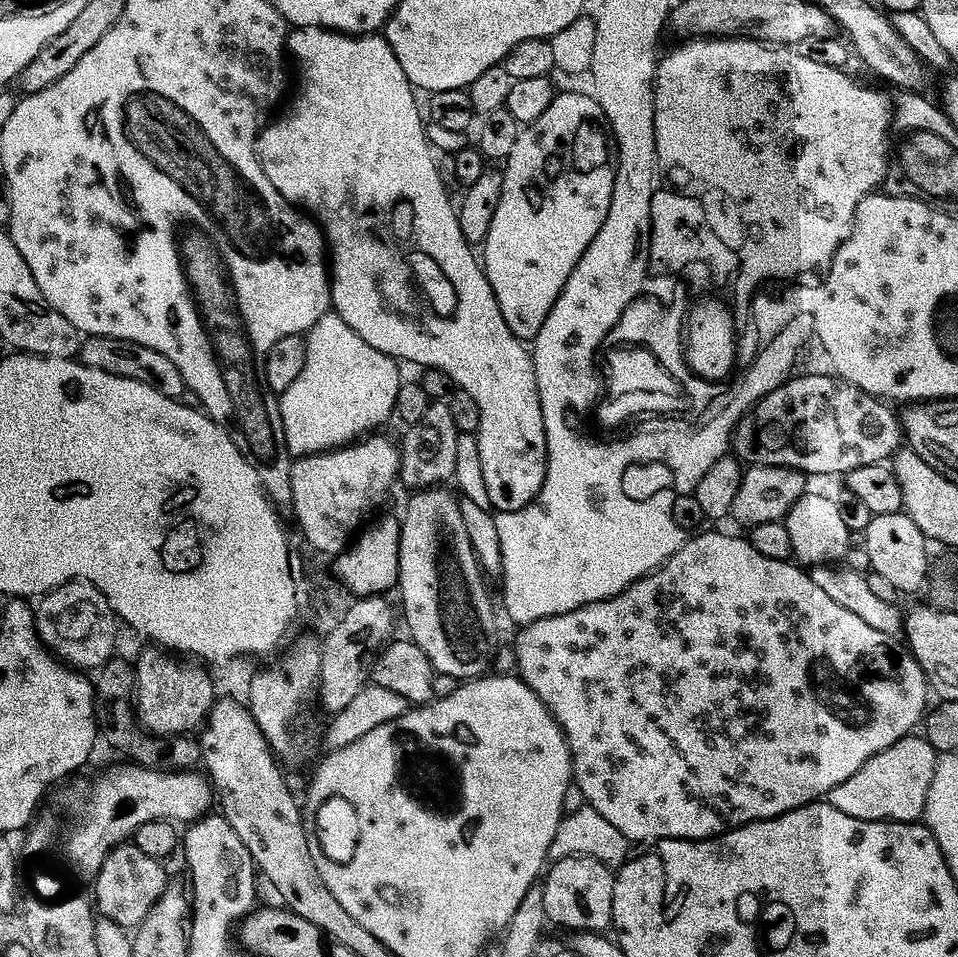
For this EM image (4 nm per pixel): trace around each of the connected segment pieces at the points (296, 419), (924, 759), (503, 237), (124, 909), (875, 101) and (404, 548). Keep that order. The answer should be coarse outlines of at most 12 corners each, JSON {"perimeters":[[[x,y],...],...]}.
{"perimeters":[[[338,315],[278,396],[293,457],[393,419],[401,365]],[[923,735],[874,754],[826,800],[916,822],[938,757]],[[561,91],[520,128],[482,267],[535,341],[602,230],[614,141]],[[119,844],[94,880],[99,915],[128,930],[169,887],[161,861]],[[792,46],[659,57],[659,175],[827,266],[890,167],[894,104]],[[416,490],[400,526],[407,635],[441,677],[501,643],[460,500]]]}

